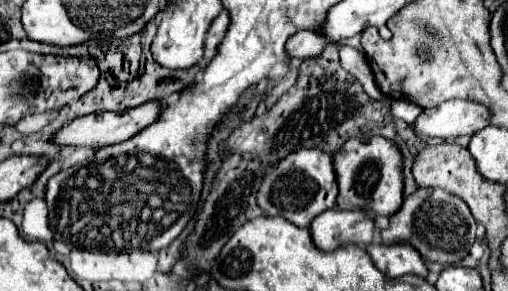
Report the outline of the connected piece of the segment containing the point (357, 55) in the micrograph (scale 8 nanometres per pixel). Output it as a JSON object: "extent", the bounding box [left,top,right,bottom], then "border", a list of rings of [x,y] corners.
{"extent":[333,43,394,105],"border":[[[333,43],[337,45],[339,53],[341,53],[341,63],[347,71],[351,71],[363,85],[363,89],[373,97],[374,100],[381,101],[385,105],[391,105],[394,99],[387,97],[379,91],[377,83],[373,81],[373,75],[371,75],[371,69],[367,65],[367,59],[365,59],[365,53],[361,49],[355,49],[351,45],[343,45],[343,43]]]}

